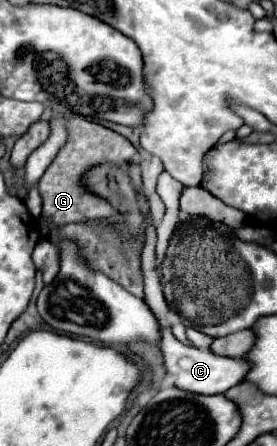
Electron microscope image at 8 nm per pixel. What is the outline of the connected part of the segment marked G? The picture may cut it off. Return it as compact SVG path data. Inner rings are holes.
M81 116L71 118L67 128L69 128L67 144L59 150L57 158L53 160L53 164L47 168L47 172L41 176L41 180L37 184L41 198L43 198L43 214L41 214L45 220L45 224L41 224L41 236L43 238L49 236L51 228L61 226L61 224L91 222L97 218L113 216L115 210L103 198L83 190L81 178L89 168L93 168L99 162L125 164L125 162L133 160L137 154L137 150L133 148L133 144L125 136L121 136L121 134L117 134L117 132L97 124L97 122L89 122Z

